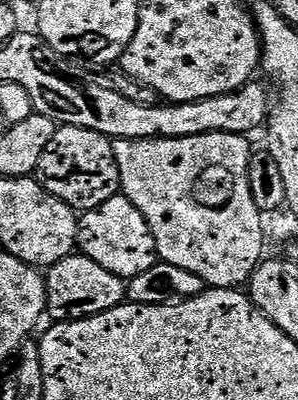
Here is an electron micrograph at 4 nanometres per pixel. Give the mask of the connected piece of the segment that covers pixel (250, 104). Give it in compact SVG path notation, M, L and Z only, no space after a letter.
M257 80L250 81L236 92L228 94L220 94L218 98L204 98L198 102L179 102L176 104L157 104L161 106L144 106L141 102L132 102L129 98L124 98L117 90L108 90L105 86L85 86L82 87L76 81L69 81L69 90L71 96L79 98L87 108L95 110L95 114L91 114L91 122L85 122L83 128L87 128L91 132L99 132L103 137L116 140L119 138L150 138L150 139L180 139L187 136L195 136L196 134L240 134L248 135L248 130L252 126L262 127L266 118L269 117L270 107L265 106L265 90L257 83Z

